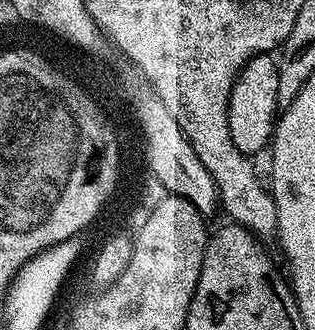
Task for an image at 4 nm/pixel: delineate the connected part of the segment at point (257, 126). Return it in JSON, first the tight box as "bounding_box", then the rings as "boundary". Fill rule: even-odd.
{"bounding_box":[228,53,278,156],"boundary":[[[269,53],[256,54],[247,58],[228,100],[228,132],[232,132],[232,144],[247,156],[255,156],[271,145],[278,105],[278,63]]]}

